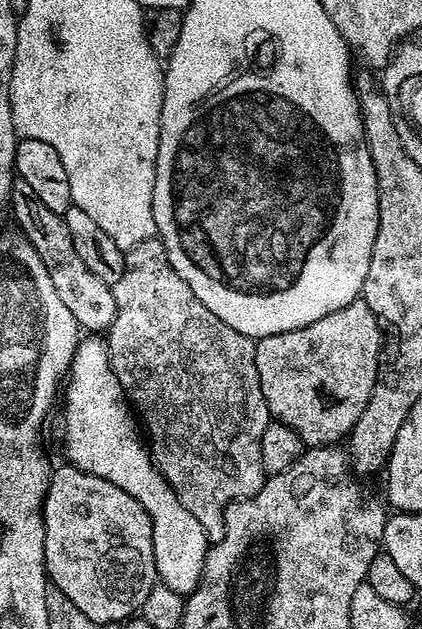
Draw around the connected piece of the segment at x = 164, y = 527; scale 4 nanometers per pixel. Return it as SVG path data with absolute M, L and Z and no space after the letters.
M81 337L68 367L62 402L63 398L67 461L94 476L102 476L102 480L110 480L110 484L118 484L122 492L130 492L130 496L146 508L152 521L154 560L159 581L178 595L192 594L200 583L210 539L202 524L198 524L194 515L182 505L182 500L178 500L174 488L170 488L152 461L137 415L124 397L122 384L108 360L107 337Z

